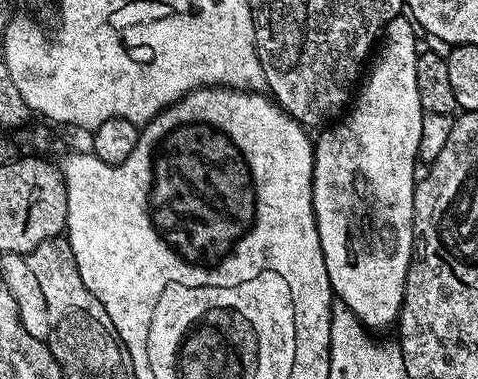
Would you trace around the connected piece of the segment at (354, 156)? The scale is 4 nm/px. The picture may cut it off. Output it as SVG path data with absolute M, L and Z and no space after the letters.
M409 17L392 19L384 31L386 47L377 51L378 59L376 54L374 67L372 62L353 99L352 109L337 124L323 129L319 138L313 139L312 204L330 287L334 289L335 299L374 332L397 323L414 252L415 182L412 166L419 160L424 113L420 92L416 92L416 60L420 53L417 36L416 27Z

